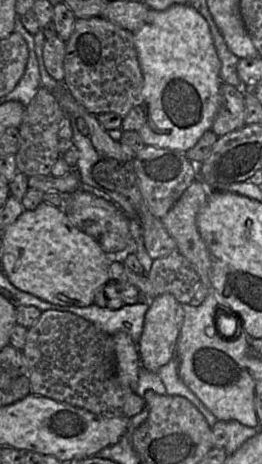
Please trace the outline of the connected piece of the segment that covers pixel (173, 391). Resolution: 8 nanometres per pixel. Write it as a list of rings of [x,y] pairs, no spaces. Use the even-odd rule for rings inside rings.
[[[176,357],[172,358],[166,365],[162,366],[158,370],[157,374],[166,388],[166,395],[181,396],[186,398],[204,416],[211,428],[215,425],[218,419],[180,378],[179,363]]]

